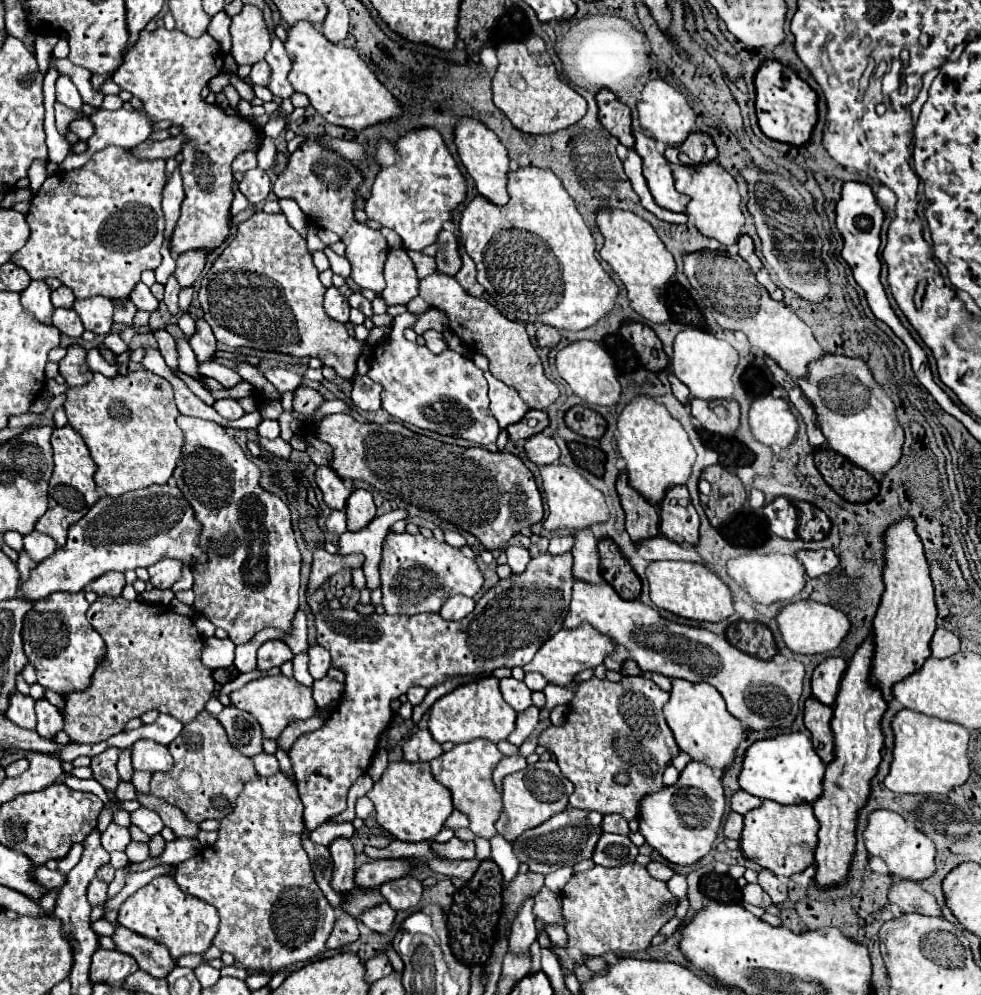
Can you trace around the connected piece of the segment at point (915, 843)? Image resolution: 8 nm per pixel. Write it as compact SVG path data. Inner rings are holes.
M876 809L868 815L868 825L862 835L868 855L880 857L892 875L900 879L922 881L924 877L930 877L934 873L934 843L914 825L908 825L902 815L886 809Z

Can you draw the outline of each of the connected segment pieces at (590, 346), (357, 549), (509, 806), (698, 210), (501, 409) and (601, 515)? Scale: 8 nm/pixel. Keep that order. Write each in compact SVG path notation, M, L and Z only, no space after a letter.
M574 341L558 351L556 369L560 377L570 385L572 393L590 405L614 405L620 399L620 383L616 379L616 369L612 357L606 349L594 341Z
M396 509L390 513L384 513L380 517L376 517L366 529L358 531L358 533L342 533L340 541L338 541L338 551L342 555L350 555L350 553L362 553L366 555L366 561L362 565L362 571L366 575L366 587L368 591L374 591L376 587L380 587L380 575L378 575L378 563L380 563L380 551L382 551L382 541L388 533L388 529L392 527L392 523L396 523L398 519L404 519L406 511L404 509Z
M538 761L534 765L528 765L522 771L506 775L504 787L502 787L504 811L496 821L496 831L504 835L506 841L512 843L522 831L538 827L540 823L548 821L552 815L564 811L572 791L574 791L574 785L562 775L560 767L554 761Z
M716 161L704 163L704 167L684 167L672 165L672 175L676 181L676 189L690 197L686 207L686 215L694 219L698 231L706 237L718 239L722 245L732 245L742 235L744 215L742 215L742 197L738 193L736 179Z
M490 371L484 373L488 381L488 397L490 397L490 411L500 423L500 429L506 429L512 423L518 423L524 413L528 411L528 405L518 397L518 393L498 381Z
M552 463L540 467L540 475L542 475L542 489L546 493L546 503L548 503L548 517L542 521L542 527L546 531L554 531L554 529L576 531L608 519L608 507L604 495L598 489L594 489L578 471L562 463Z

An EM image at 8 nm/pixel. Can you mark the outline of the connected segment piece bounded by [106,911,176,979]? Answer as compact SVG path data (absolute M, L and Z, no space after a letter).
M110 911L106 915L106 919L116 927L114 935L112 935L112 941L116 943L116 949L122 951L122 953L128 953L136 959L138 967L146 973L150 973L152 977L166 977L172 969L174 969L174 959L170 957L168 949L154 943L152 939L146 939L126 927L122 927L118 921L116 921L118 913L116 911Z

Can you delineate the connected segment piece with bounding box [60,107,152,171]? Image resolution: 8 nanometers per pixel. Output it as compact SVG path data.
M96 109L96 113L90 115L90 121L94 125L94 135L86 141L88 149L82 155L68 153L68 157L60 163L60 169L76 169L82 167L96 151L104 147L124 147L132 149L148 139L152 133L150 119L140 111L108 111L108 109Z

